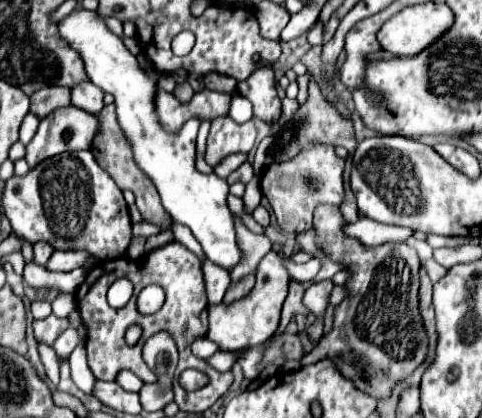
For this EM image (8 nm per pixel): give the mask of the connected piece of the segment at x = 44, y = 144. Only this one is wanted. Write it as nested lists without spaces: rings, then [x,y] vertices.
[[[58,108],[58,112],[52,112],[46,116],[46,120],[40,122],[36,136],[30,140],[26,146],[26,162],[30,168],[38,166],[42,160],[62,154],[62,152],[72,152],[72,150],[90,150],[90,144],[94,140],[94,132],[98,130],[98,118],[90,116],[88,112],[82,112],[80,108]]]

